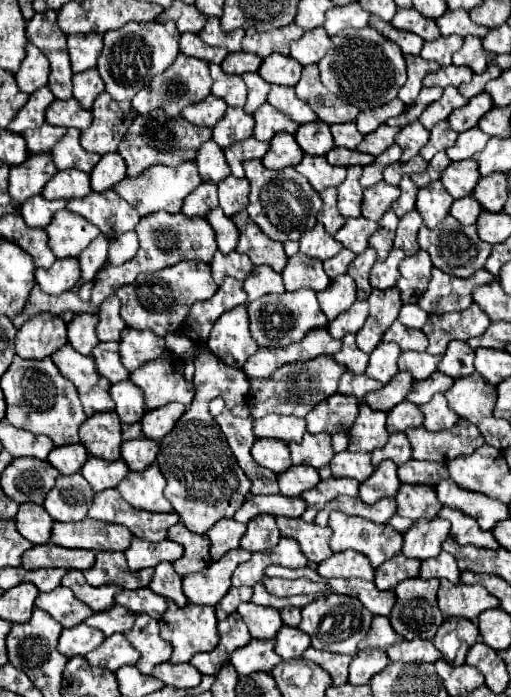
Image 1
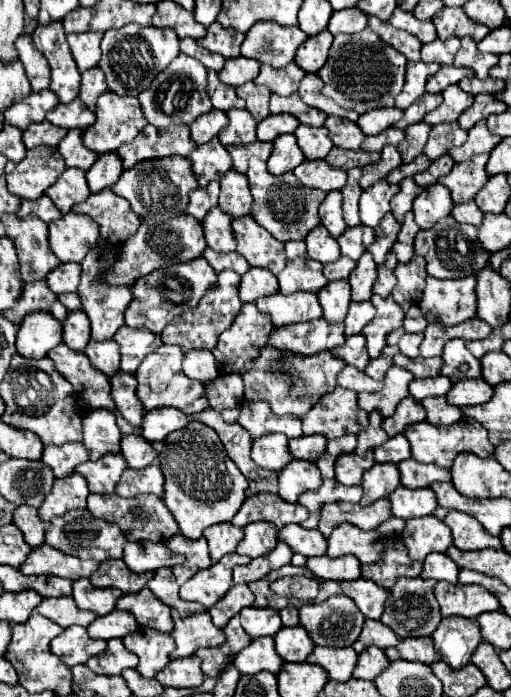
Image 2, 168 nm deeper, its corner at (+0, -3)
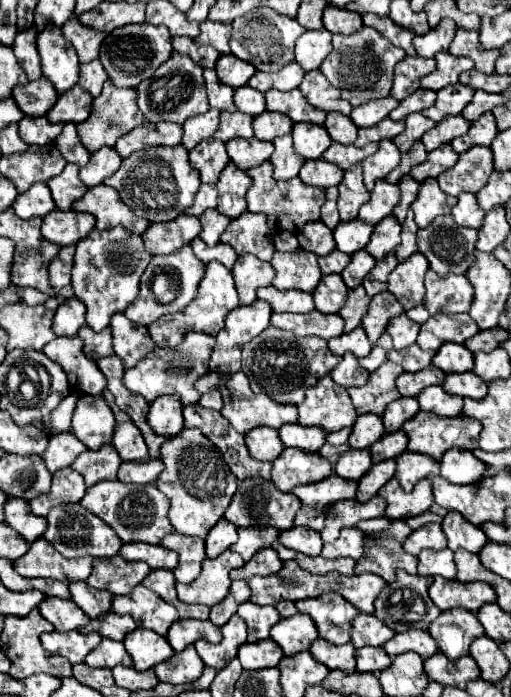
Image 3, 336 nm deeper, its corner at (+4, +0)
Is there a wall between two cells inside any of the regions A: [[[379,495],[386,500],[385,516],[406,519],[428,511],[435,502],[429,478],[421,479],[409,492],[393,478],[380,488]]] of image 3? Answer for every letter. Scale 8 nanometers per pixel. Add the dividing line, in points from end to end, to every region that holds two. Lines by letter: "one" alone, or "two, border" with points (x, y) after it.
A: one

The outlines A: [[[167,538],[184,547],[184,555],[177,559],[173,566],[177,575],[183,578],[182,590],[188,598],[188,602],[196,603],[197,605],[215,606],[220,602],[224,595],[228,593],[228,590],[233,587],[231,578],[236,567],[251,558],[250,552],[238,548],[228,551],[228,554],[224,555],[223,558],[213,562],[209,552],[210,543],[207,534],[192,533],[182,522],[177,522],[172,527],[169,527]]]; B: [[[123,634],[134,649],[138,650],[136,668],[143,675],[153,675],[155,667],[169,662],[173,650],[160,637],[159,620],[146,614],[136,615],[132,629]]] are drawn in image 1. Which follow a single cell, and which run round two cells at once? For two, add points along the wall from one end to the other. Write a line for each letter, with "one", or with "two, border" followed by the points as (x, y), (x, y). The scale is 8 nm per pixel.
A: two, border (212, 562), (200, 570), (182, 577)
B: one

